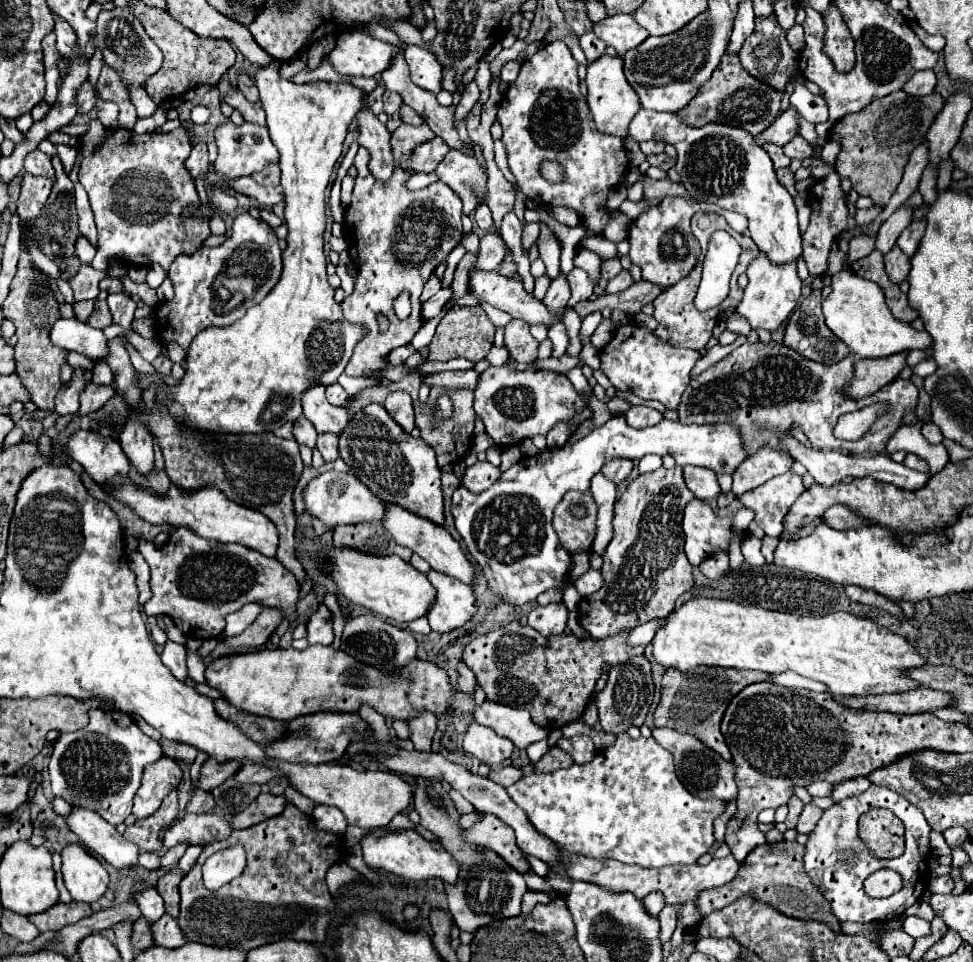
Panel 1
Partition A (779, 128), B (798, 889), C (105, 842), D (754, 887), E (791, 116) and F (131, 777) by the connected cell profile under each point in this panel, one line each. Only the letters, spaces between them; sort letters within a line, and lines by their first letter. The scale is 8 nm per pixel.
A E
B D
C
F

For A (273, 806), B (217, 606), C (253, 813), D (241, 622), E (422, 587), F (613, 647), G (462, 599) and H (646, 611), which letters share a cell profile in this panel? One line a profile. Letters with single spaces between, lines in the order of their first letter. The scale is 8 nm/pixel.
A C
B
D
E
F
G
H

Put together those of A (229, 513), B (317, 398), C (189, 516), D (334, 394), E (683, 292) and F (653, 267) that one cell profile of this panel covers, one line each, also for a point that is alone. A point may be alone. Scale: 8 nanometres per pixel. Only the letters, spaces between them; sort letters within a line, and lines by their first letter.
A C
B
D
E
F

